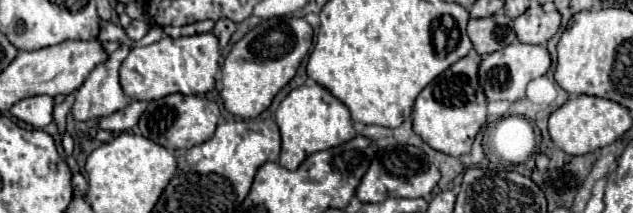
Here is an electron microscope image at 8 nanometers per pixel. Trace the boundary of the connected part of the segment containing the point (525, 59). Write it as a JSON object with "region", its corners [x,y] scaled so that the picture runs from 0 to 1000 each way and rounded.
{"region":[[[807,202],[804,221],[763,258],[757,296],[757,390],[766,427],[769,474],[817,474],[829,455],[829,408],[839,371],[861,352],[870,315],[867,239],[855,211],[829,211],[829,202]]]}

